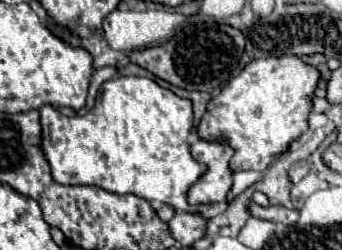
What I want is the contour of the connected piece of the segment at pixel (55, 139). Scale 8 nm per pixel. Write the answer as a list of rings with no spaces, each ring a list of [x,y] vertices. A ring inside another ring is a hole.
[[[119,76],[103,82],[97,92],[93,110],[85,116],[63,116],[53,106],[39,108],[41,114],[41,148],[51,166],[51,178],[59,184],[89,184],[99,186],[113,194],[135,194],[145,200],[159,200],[185,212],[203,214],[212,205],[189,206],[187,190],[205,172],[205,166],[189,154],[187,136],[193,128],[191,102],[175,96],[171,90],[161,88],[155,80],[139,76]]]

